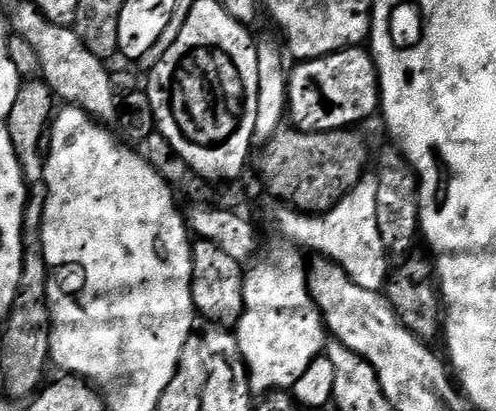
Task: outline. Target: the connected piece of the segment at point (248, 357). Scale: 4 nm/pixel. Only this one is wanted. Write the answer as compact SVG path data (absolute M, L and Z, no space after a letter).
M272 252L259 261L244 274L244 313L234 332L244 362L248 365L248 382L252 392L263 395L273 391L288 391L296 386L306 367L310 367L310 363L314 363L325 352L326 326L324 316L308 290L308 270L302 261L274 261Z

